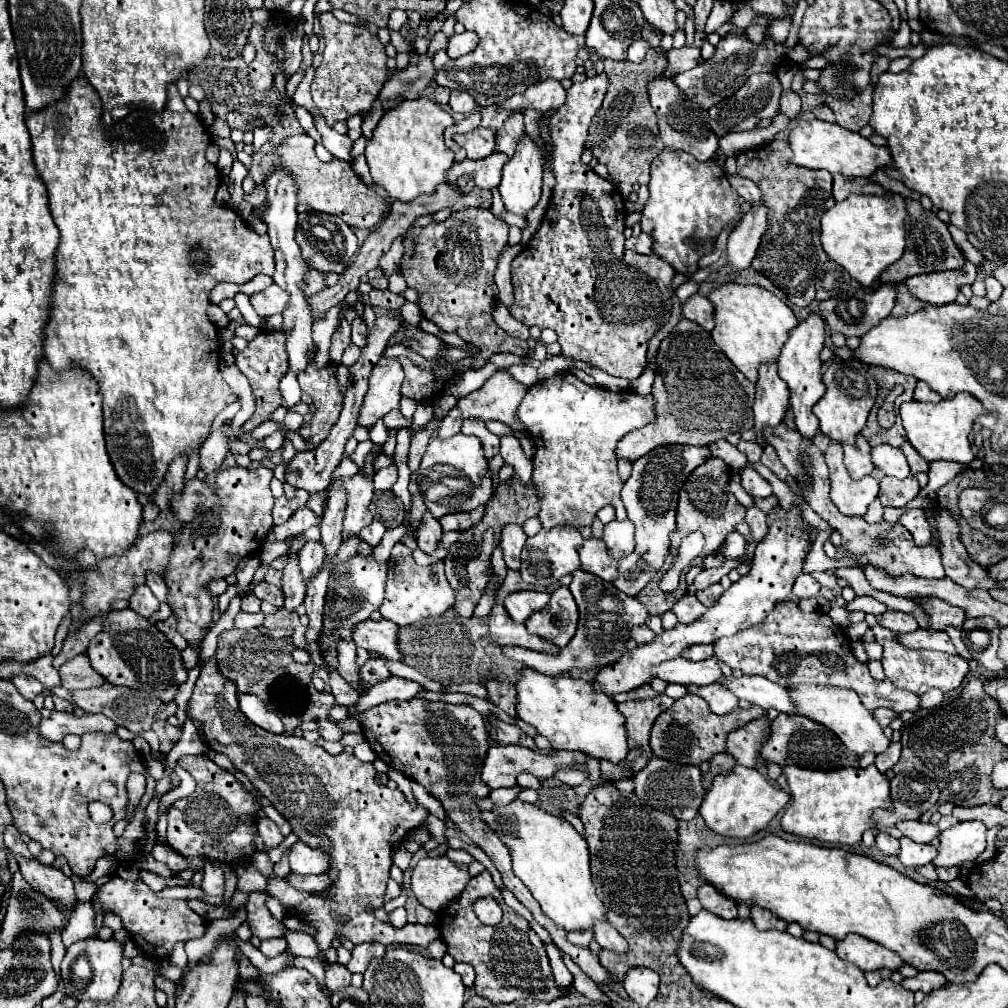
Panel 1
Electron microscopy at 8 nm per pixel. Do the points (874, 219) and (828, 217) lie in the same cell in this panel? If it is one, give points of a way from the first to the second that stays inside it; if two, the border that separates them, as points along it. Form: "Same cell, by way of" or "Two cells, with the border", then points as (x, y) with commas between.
Same cell, by way of (875, 211)

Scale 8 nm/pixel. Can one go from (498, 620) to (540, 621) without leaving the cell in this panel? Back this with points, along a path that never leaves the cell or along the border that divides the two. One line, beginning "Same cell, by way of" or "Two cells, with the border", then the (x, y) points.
Two cells, with the border (525, 623), (527, 630), (531, 634), (540, 636), (540, 639), (548, 640), (550, 643), (553, 643), (554, 645), (560, 647), (560, 649)

